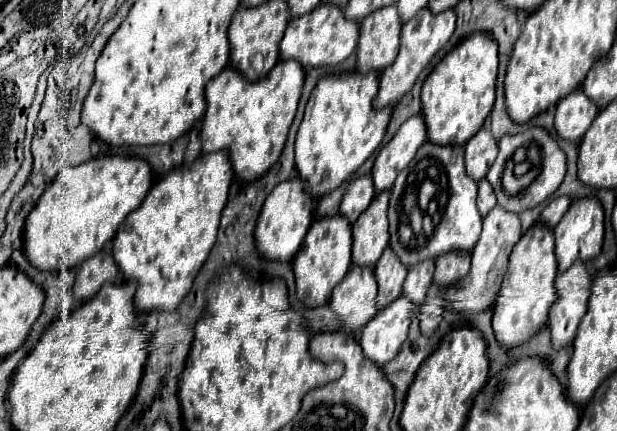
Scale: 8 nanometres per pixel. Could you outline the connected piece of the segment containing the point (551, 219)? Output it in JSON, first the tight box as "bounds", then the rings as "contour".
{"bounds":[540,197,570,229],"contour":[[[558,197],[558,199],[550,201],[550,203],[544,207],[544,211],[542,211],[542,215],[540,215],[540,221],[542,221],[546,227],[552,229],[552,227],[564,217],[564,213],[568,211],[568,207],[570,207],[570,199],[568,199],[568,197]]]}

